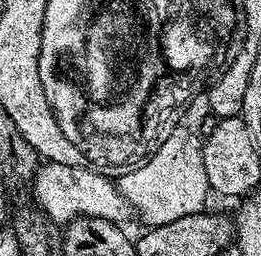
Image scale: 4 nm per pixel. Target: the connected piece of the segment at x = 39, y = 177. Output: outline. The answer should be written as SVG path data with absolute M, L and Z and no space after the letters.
M44 163L35 174L34 203L42 208L56 226L66 226L78 216L92 216L112 220L122 225L123 220L132 219L133 209L127 205L127 199L119 193L118 183L112 177L103 176L101 172L85 170L81 165L57 165Z

